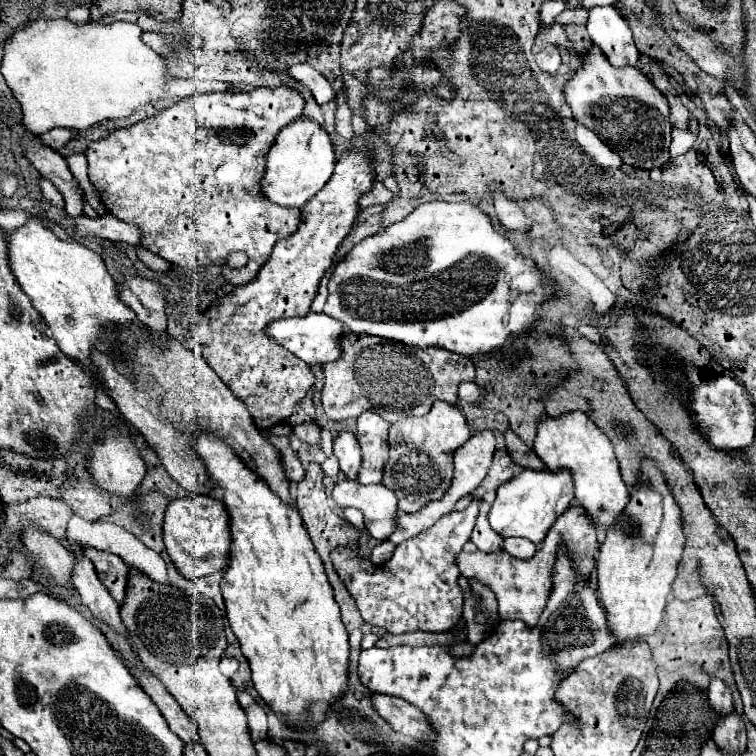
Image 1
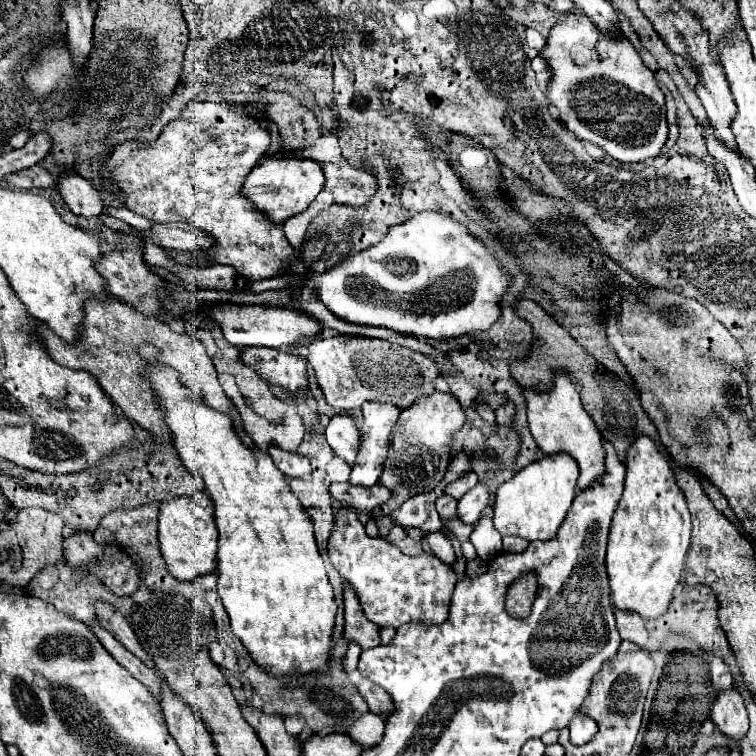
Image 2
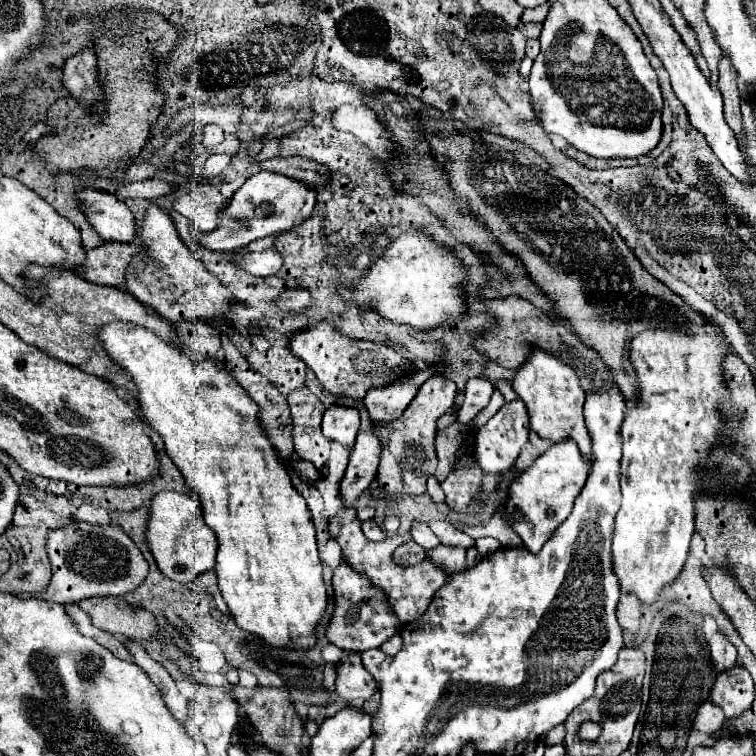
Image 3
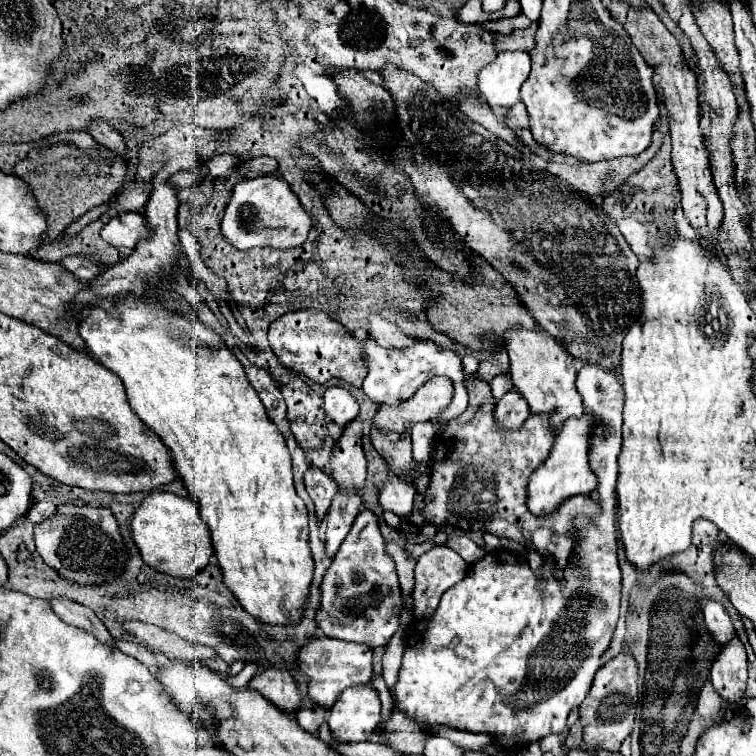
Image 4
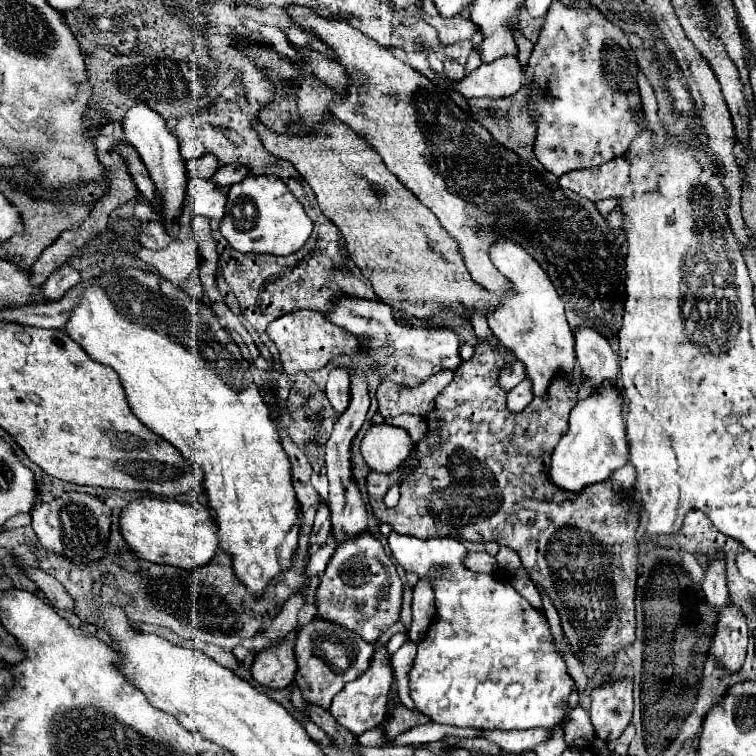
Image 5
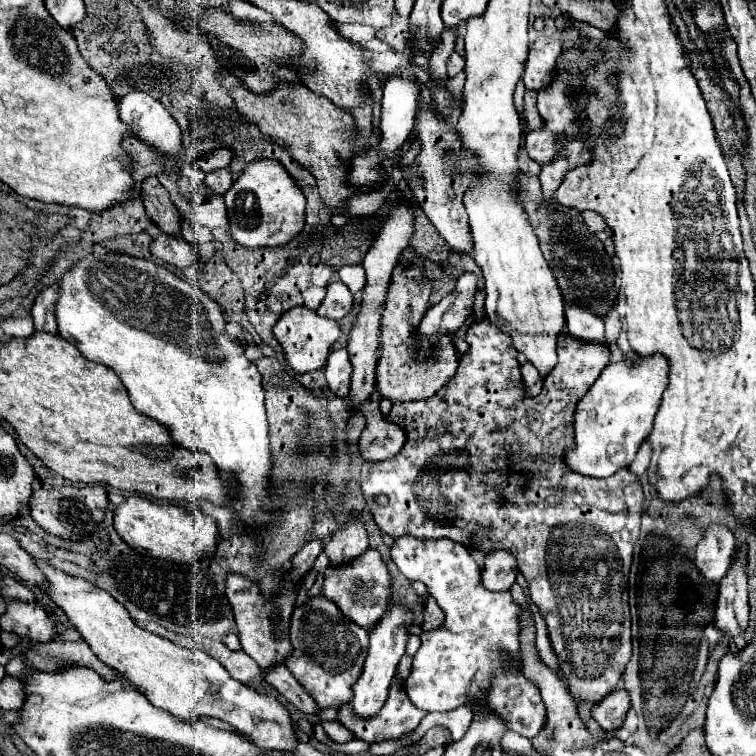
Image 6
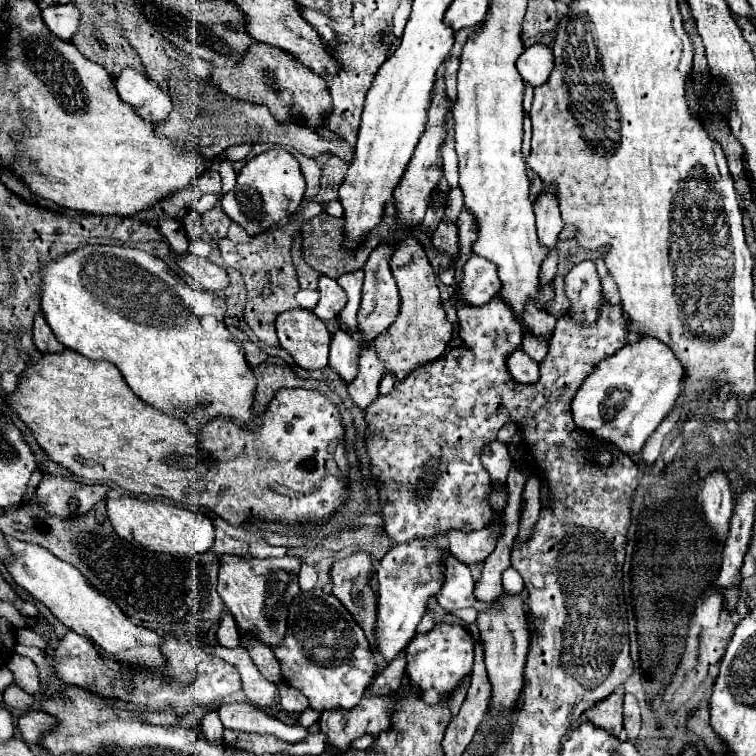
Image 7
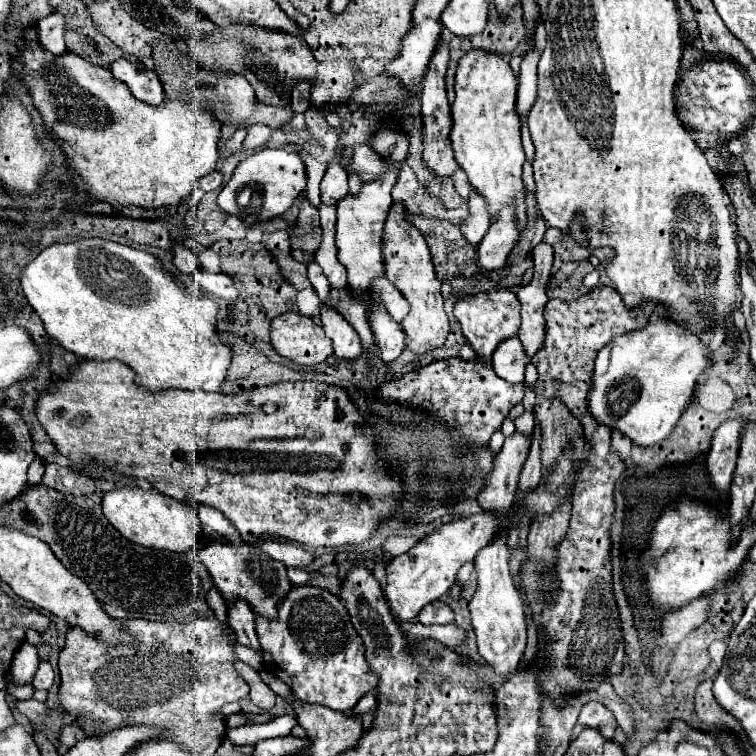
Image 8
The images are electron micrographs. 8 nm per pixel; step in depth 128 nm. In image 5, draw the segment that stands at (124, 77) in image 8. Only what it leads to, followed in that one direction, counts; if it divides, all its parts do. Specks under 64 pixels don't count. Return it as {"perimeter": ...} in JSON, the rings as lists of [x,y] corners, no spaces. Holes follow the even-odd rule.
{"perimeter":[[[136,104],[132,108],[128,108],[124,120],[122,120],[122,130],[124,130],[124,140],[134,146],[142,158],[142,162],[146,164],[150,178],[156,184],[158,196],[162,198],[162,218],[164,222],[176,218],[176,214],[180,212],[180,206],[184,202],[186,196],[186,184],[188,184],[188,174],[186,174],[186,162],[180,154],[178,148],[178,138],[168,130],[166,120],[162,120],[162,116],[156,116],[156,112],[152,108],[148,108],[146,104]]]}

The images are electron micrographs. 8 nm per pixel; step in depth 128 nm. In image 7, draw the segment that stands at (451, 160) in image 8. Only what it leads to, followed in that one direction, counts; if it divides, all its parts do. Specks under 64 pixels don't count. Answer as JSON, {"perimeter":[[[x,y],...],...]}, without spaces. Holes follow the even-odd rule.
{"perimeter":[[[438,76],[436,84],[434,84],[434,90],[432,90],[432,100],[430,100],[430,108],[428,108],[428,122],[426,122],[426,128],[424,128],[424,134],[420,136],[420,142],[412,154],[412,160],[398,184],[398,188],[394,190],[394,202],[398,206],[398,220],[402,224],[408,224],[408,226],[418,226],[424,218],[424,212],[432,200],[432,192],[438,188],[442,176],[444,176],[444,170],[442,166],[438,164],[438,156],[440,156],[440,150],[442,150],[442,144],[444,144],[444,138],[446,138],[446,120],[448,120],[448,114],[450,114],[450,108],[448,108],[448,96],[446,96],[446,90],[444,90],[444,76]]]}

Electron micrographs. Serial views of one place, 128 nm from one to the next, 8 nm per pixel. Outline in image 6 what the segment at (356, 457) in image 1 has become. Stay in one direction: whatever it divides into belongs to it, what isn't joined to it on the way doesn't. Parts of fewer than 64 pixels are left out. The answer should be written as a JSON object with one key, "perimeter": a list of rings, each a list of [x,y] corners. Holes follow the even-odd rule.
{"perimeter":[[[346,348],[332,350],[326,364],[326,380],[328,388],[338,394],[346,396],[350,392],[350,378],[352,378],[352,366],[350,366],[350,354]]]}

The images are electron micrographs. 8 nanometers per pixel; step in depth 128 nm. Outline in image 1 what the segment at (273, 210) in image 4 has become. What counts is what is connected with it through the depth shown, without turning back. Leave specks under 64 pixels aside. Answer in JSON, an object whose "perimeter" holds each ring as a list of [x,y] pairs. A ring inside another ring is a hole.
{"perimeter":[[[298,118],[280,130],[276,142],[266,154],[266,170],[260,178],[260,192],[274,204],[304,208],[304,204],[330,180],[334,164],[334,146],[326,130],[308,118]],[[112,214],[100,216],[96,220],[88,216],[78,216],[74,218],[74,224],[82,236],[100,236],[112,242],[126,242],[126,244],[140,244],[142,240],[140,228],[136,228],[134,224],[122,222]]]}

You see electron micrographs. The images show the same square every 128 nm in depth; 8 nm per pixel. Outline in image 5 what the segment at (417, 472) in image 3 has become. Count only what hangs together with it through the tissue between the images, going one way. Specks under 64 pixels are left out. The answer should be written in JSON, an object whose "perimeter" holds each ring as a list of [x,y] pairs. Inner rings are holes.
{"perimeter":[[[438,372],[418,384],[416,388],[400,388],[400,384],[392,384],[392,380],[382,380],[376,398],[380,404],[382,416],[398,416],[398,414],[420,414],[426,416],[432,406],[434,398],[452,382],[454,372]]]}

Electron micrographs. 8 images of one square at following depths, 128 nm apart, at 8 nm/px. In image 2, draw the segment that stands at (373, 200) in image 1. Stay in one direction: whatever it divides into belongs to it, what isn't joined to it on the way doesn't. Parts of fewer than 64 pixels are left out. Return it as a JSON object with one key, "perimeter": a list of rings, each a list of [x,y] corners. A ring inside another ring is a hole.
{"perimeter":[[[320,164],[320,166],[326,176],[324,188],[334,194],[334,200],[338,204],[350,204],[350,206],[368,204],[368,200],[376,190],[376,182],[372,176],[368,176],[368,172],[336,164]]]}

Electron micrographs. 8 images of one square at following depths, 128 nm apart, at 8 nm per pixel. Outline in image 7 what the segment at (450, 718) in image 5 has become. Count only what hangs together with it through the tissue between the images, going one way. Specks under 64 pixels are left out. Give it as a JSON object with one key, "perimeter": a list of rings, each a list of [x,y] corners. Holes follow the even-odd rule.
{"perimeter":[[[452,554],[446,558],[446,572],[444,572],[444,586],[436,594],[440,606],[448,612],[458,610],[458,608],[476,608],[476,610],[486,610],[494,604],[490,602],[478,602],[474,598],[474,580],[470,574],[470,568],[456,560]],[[437,623],[428,634],[416,634],[406,652],[406,674],[412,684],[422,688],[422,696],[426,704],[436,704],[440,698],[452,694],[452,690],[460,684],[462,676],[472,670],[474,660],[474,642],[468,630],[459,624]]]}

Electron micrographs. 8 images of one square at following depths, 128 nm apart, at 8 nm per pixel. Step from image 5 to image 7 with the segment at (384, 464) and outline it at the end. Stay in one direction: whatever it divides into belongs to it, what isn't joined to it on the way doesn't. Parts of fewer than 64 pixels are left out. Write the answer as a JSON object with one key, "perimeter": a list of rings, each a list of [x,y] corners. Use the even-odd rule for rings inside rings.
{"perimeter":[[[364,344],[360,352],[360,372],[348,384],[348,394],[354,404],[366,408],[378,396],[378,384],[384,376],[384,364],[380,364],[380,356],[376,356],[376,348],[372,344]]]}

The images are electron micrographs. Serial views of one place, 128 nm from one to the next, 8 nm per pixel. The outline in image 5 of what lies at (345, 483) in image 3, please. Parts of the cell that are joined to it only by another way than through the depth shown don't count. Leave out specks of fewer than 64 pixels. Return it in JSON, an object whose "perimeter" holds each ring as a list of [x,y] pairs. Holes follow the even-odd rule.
{"perimeter":[[[330,538],[320,550],[316,550],[312,556],[310,556],[310,562],[306,566],[306,576],[308,578],[316,578],[316,576],[322,576],[330,556],[334,554],[334,548],[336,548],[336,540]]]}

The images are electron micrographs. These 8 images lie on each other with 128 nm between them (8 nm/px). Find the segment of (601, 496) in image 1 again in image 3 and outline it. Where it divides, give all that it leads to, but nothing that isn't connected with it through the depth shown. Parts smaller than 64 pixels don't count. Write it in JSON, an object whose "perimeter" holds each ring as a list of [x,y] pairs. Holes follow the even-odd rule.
{"perimeter":[[[532,352],[528,360],[518,368],[514,382],[512,382],[516,394],[524,400],[530,416],[530,428],[540,436],[540,438],[550,438],[552,442],[562,442],[564,438],[576,440],[582,456],[586,460],[592,458],[590,454],[590,436],[584,424],[584,414],[582,414],[582,404],[584,404],[584,390],[580,388],[578,376],[574,374],[574,368],[560,358],[540,352]]]}

